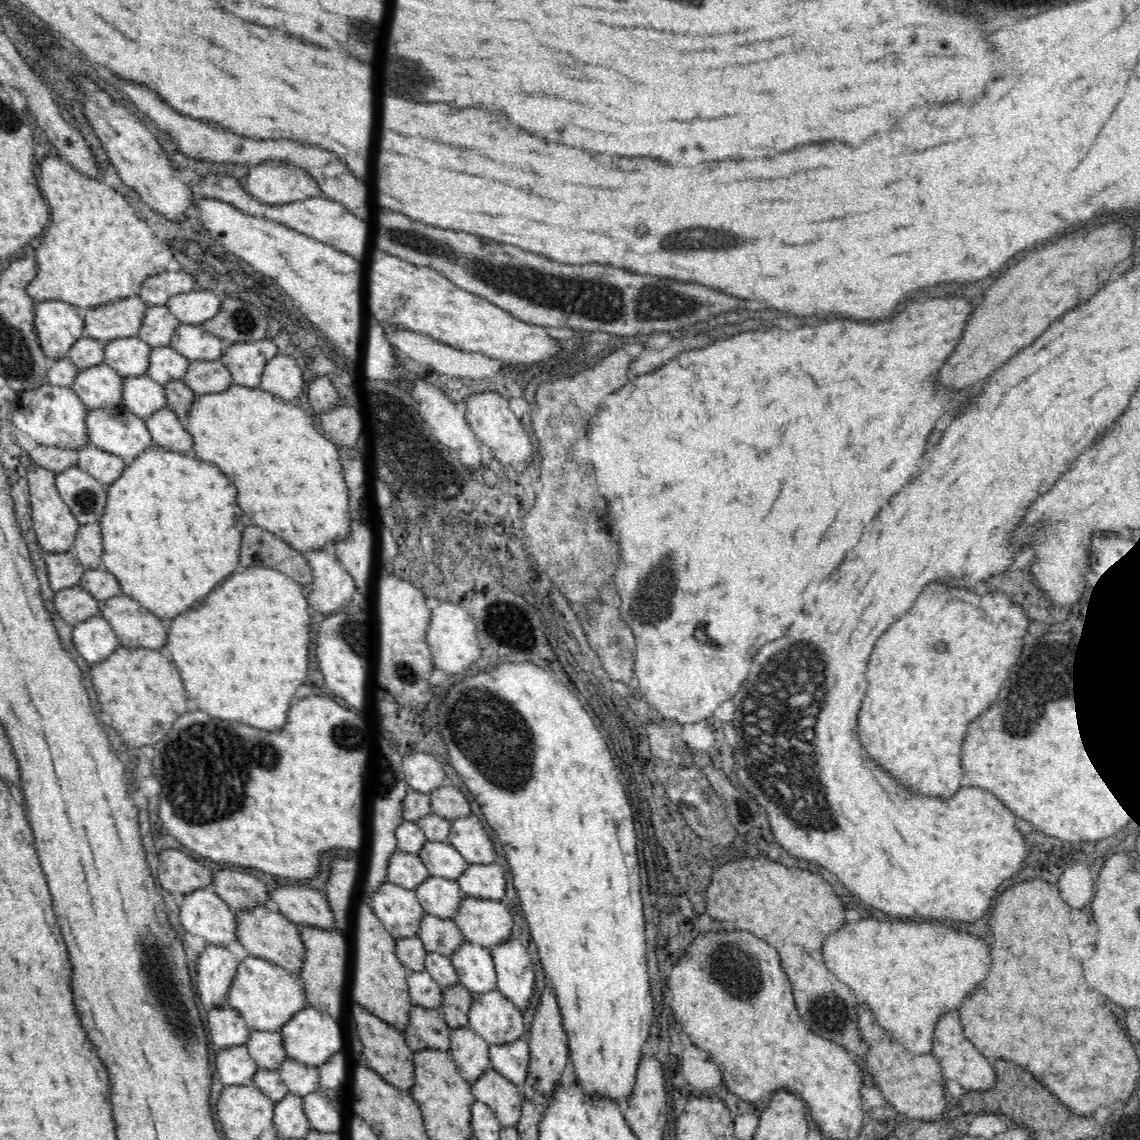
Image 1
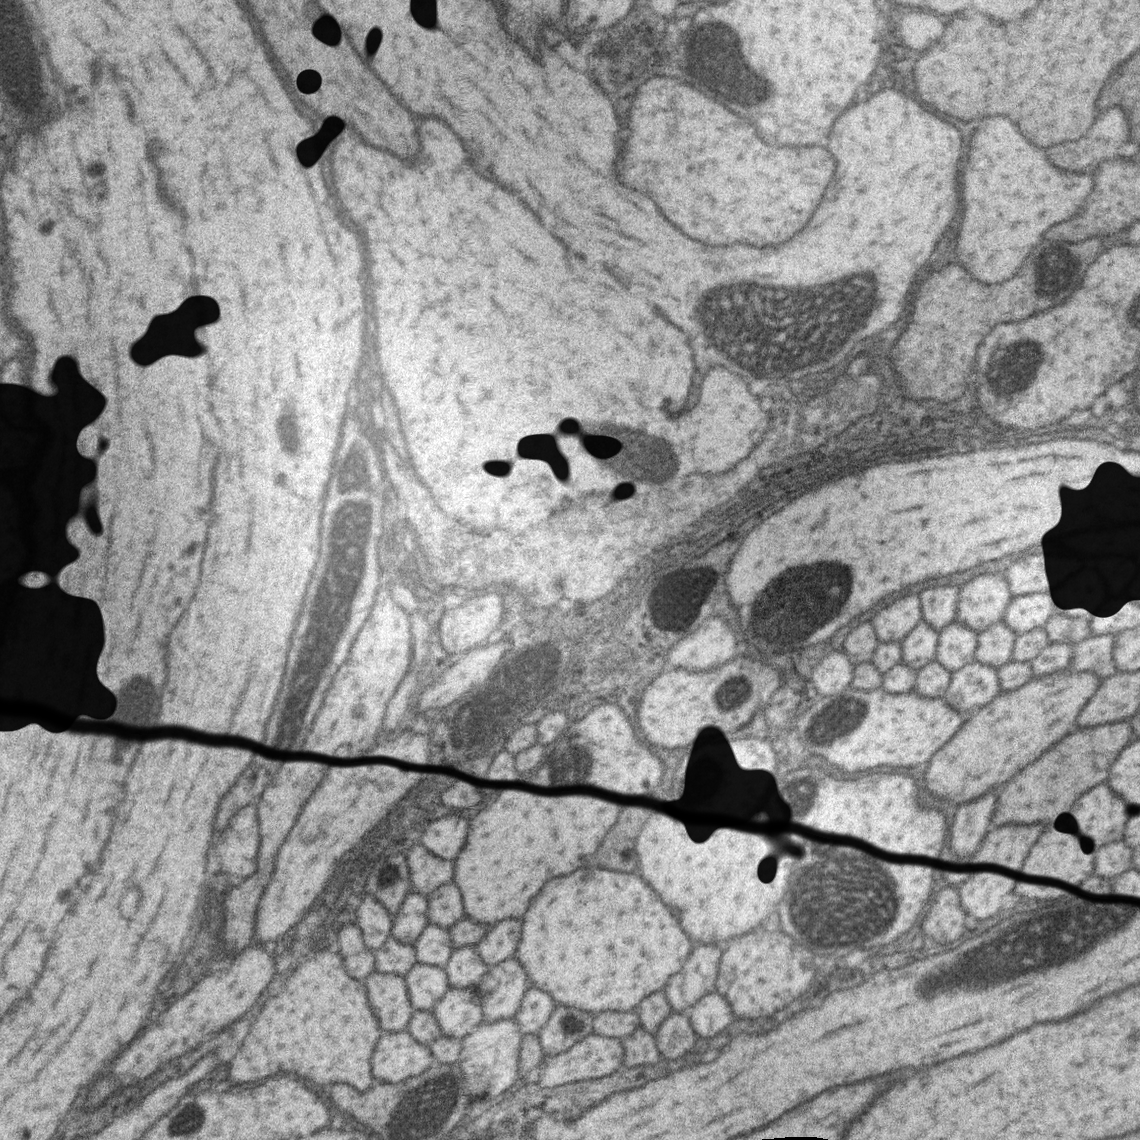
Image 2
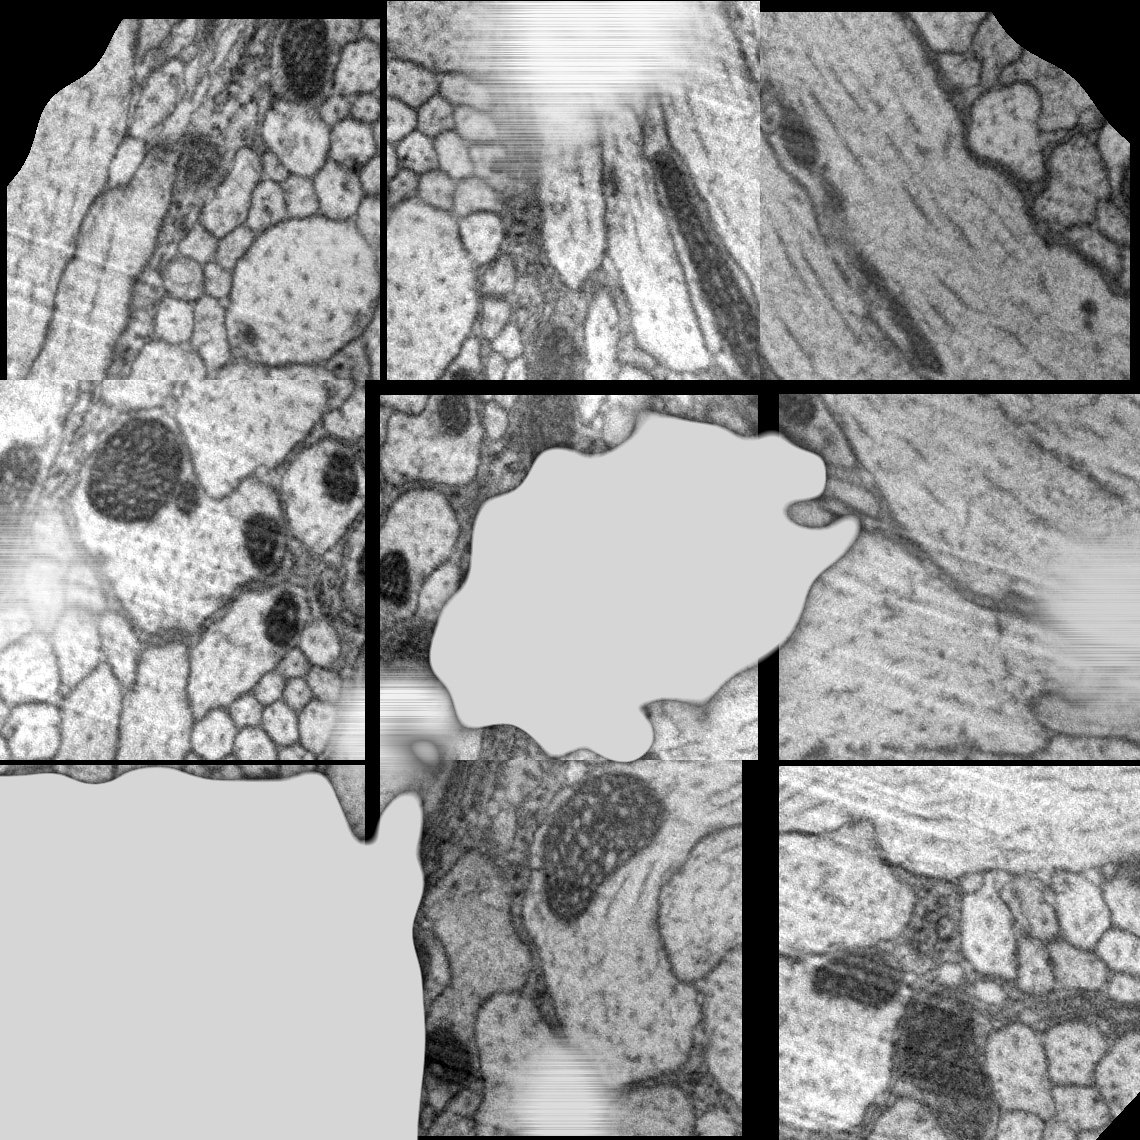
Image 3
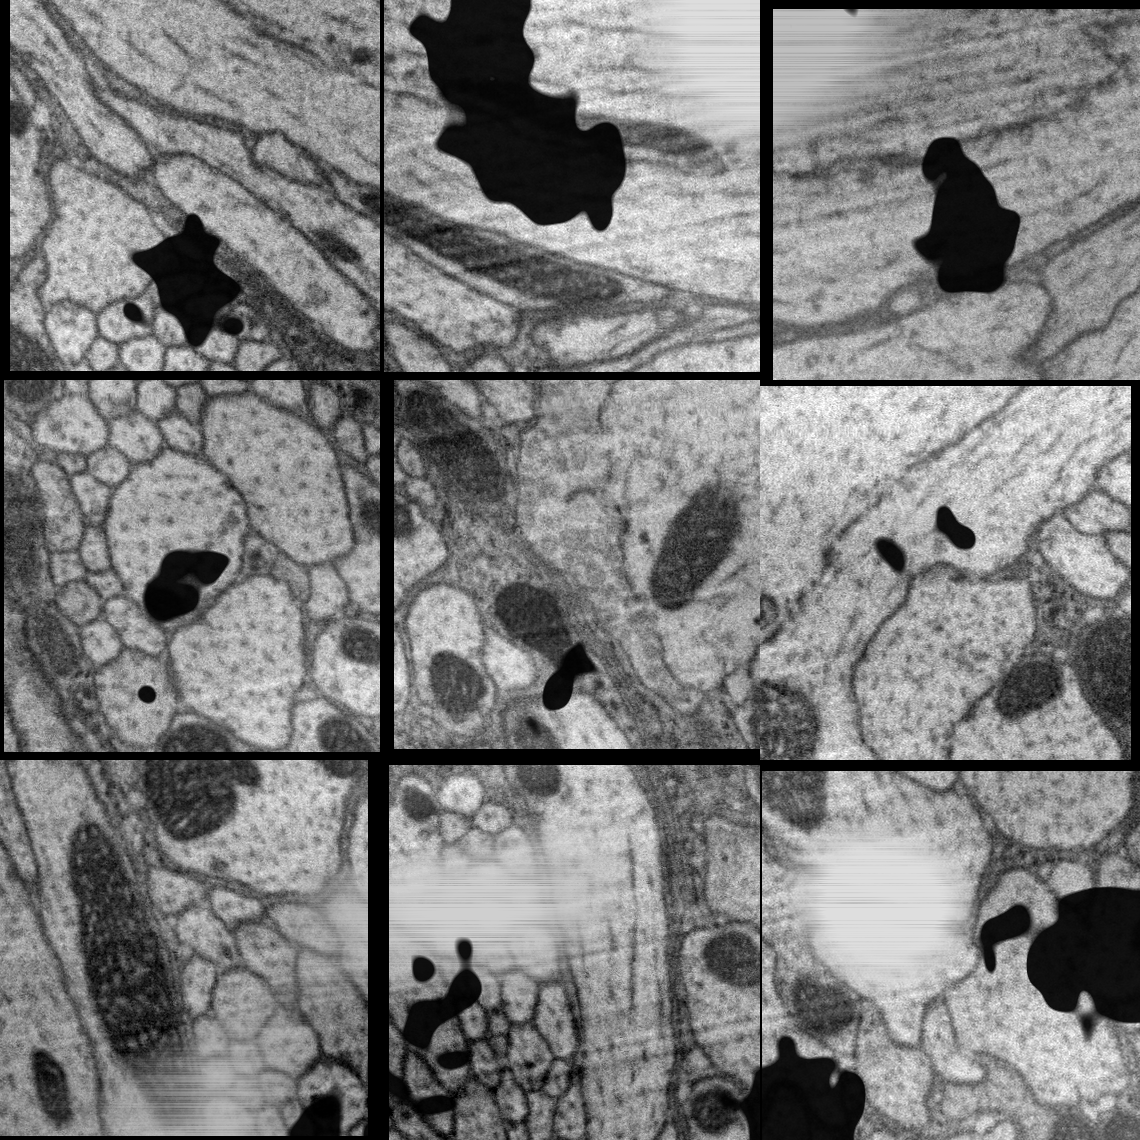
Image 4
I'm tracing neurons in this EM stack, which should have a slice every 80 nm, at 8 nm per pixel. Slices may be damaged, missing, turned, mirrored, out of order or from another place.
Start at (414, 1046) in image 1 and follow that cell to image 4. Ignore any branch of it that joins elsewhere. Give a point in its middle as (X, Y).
(484, 1064)

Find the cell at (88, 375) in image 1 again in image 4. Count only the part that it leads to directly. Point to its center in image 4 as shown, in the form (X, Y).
(113, 390)

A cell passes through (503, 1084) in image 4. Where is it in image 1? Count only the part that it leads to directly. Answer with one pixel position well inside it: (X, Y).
(470, 1052)

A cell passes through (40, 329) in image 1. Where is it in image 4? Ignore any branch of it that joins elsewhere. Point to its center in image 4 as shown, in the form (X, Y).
(73, 329)

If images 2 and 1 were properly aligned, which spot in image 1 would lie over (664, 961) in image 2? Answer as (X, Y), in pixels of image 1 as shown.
(153, 598)

